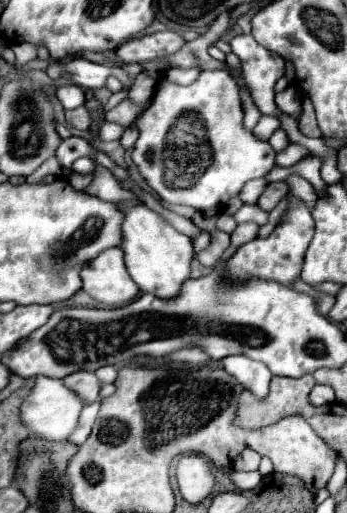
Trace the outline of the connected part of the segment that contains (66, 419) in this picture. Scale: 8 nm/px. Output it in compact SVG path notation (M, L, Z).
M39 376L35 388L31 390L31 394L25 398L21 406L21 416L23 422L29 426L31 434L39 434L49 440L65 440L75 430L83 406L85 402L73 390L69 390L61 378Z

